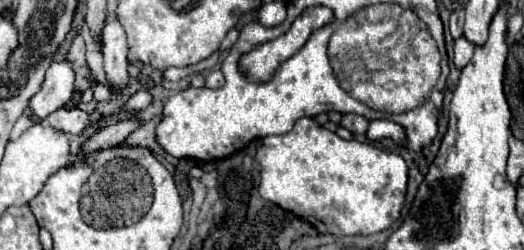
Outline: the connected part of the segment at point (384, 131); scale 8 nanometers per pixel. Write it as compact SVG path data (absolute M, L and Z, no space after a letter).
M382 118L382 120L372 120L366 136L368 136L370 140L392 138L392 140L398 142L398 144L406 144L406 130L404 130L400 124L392 122L392 120L386 120L386 118Z

